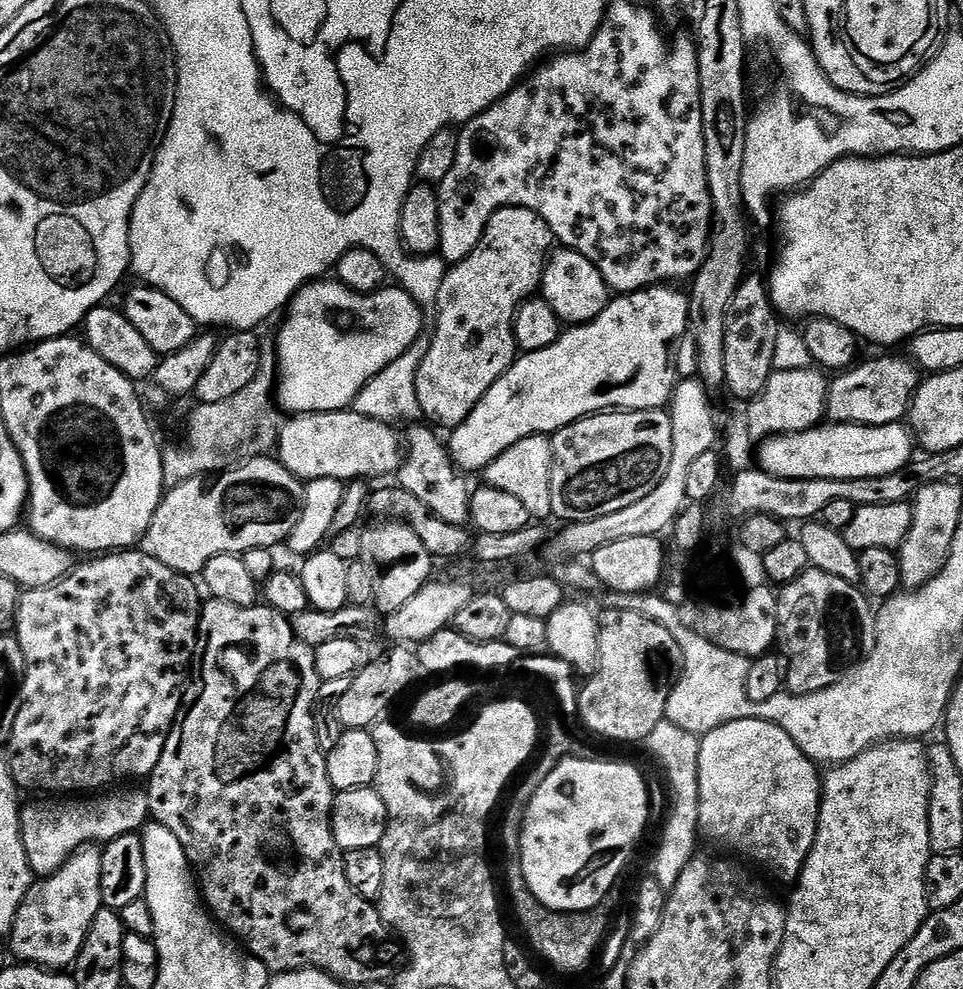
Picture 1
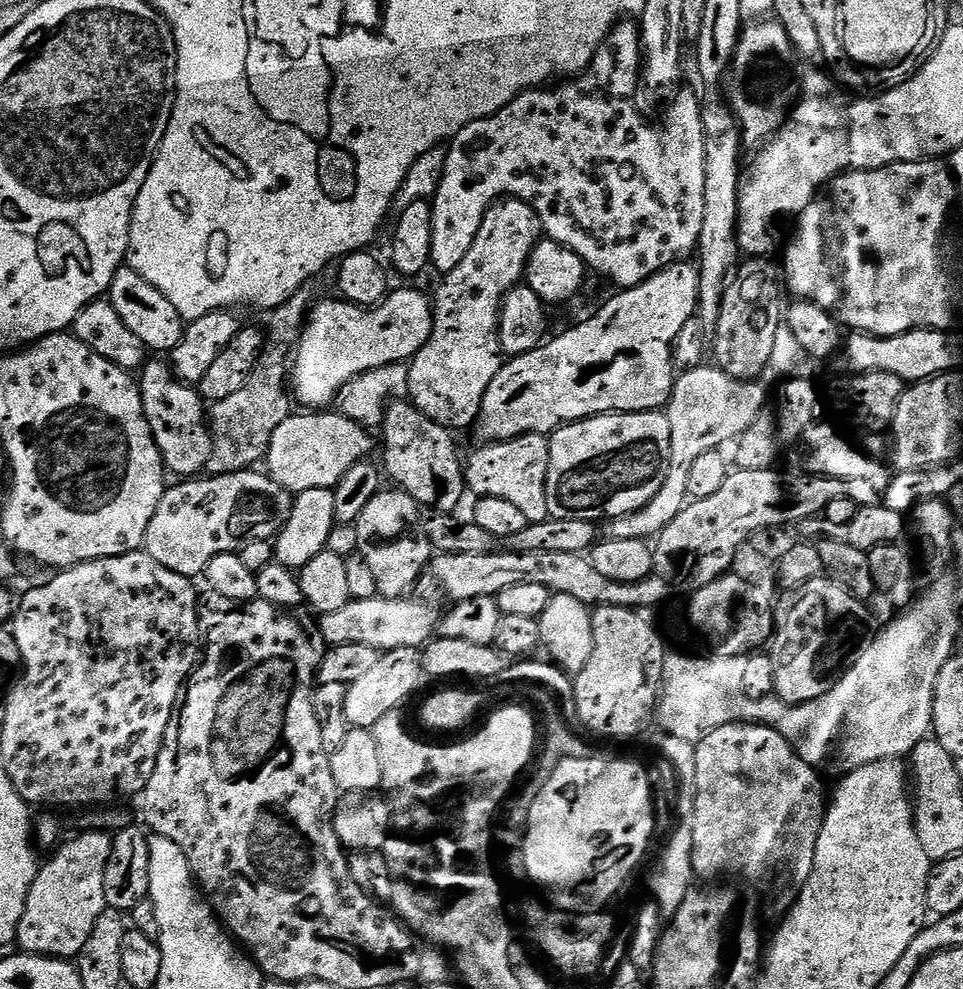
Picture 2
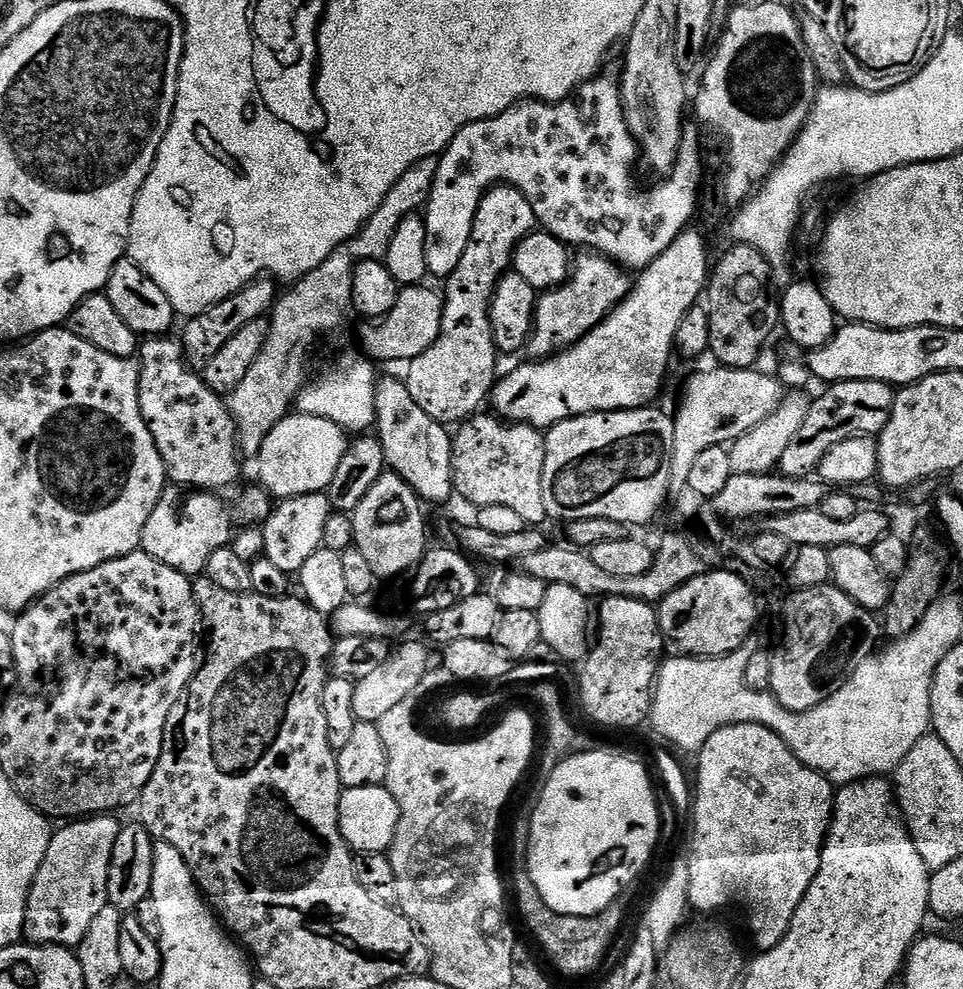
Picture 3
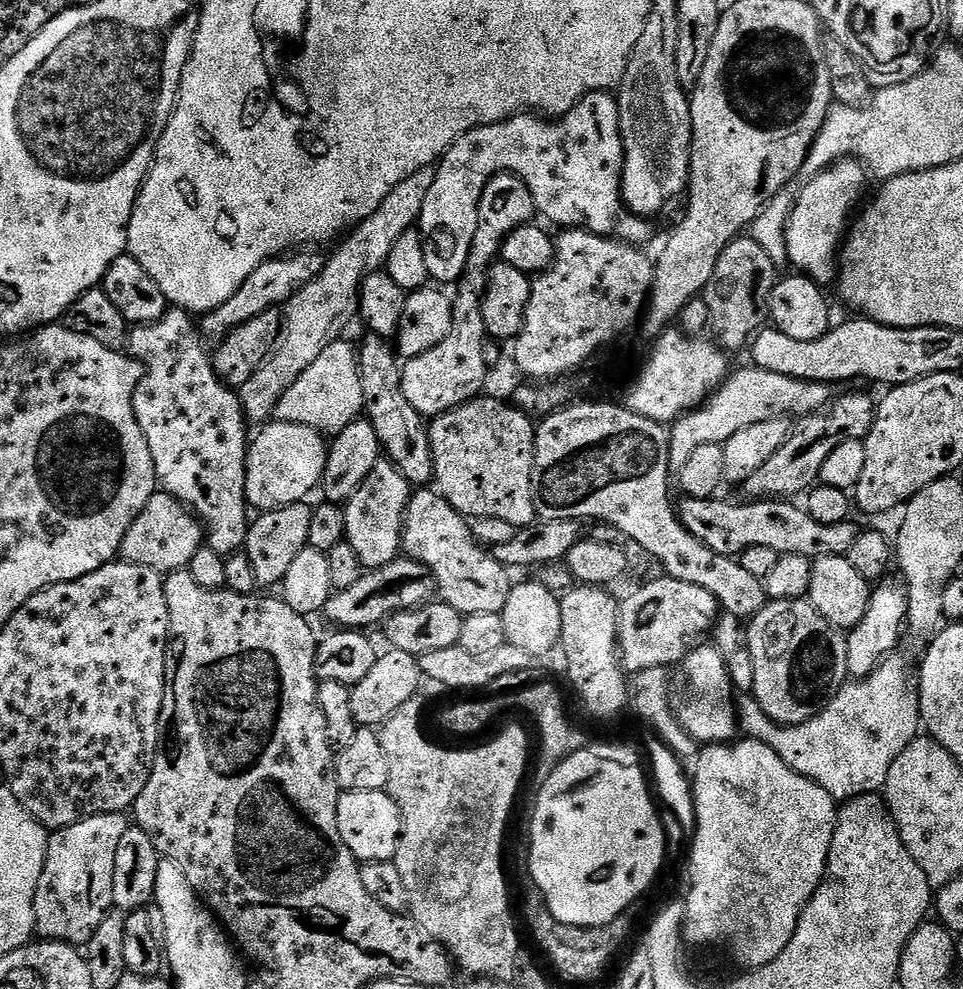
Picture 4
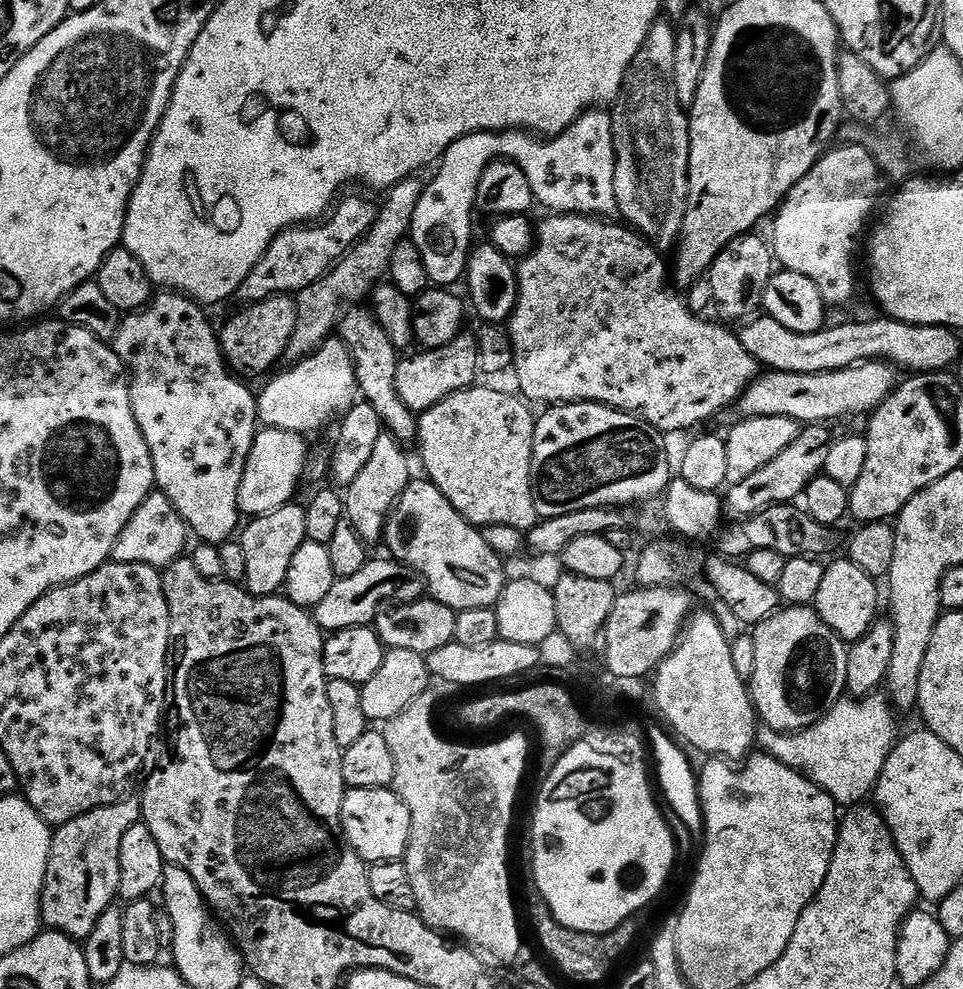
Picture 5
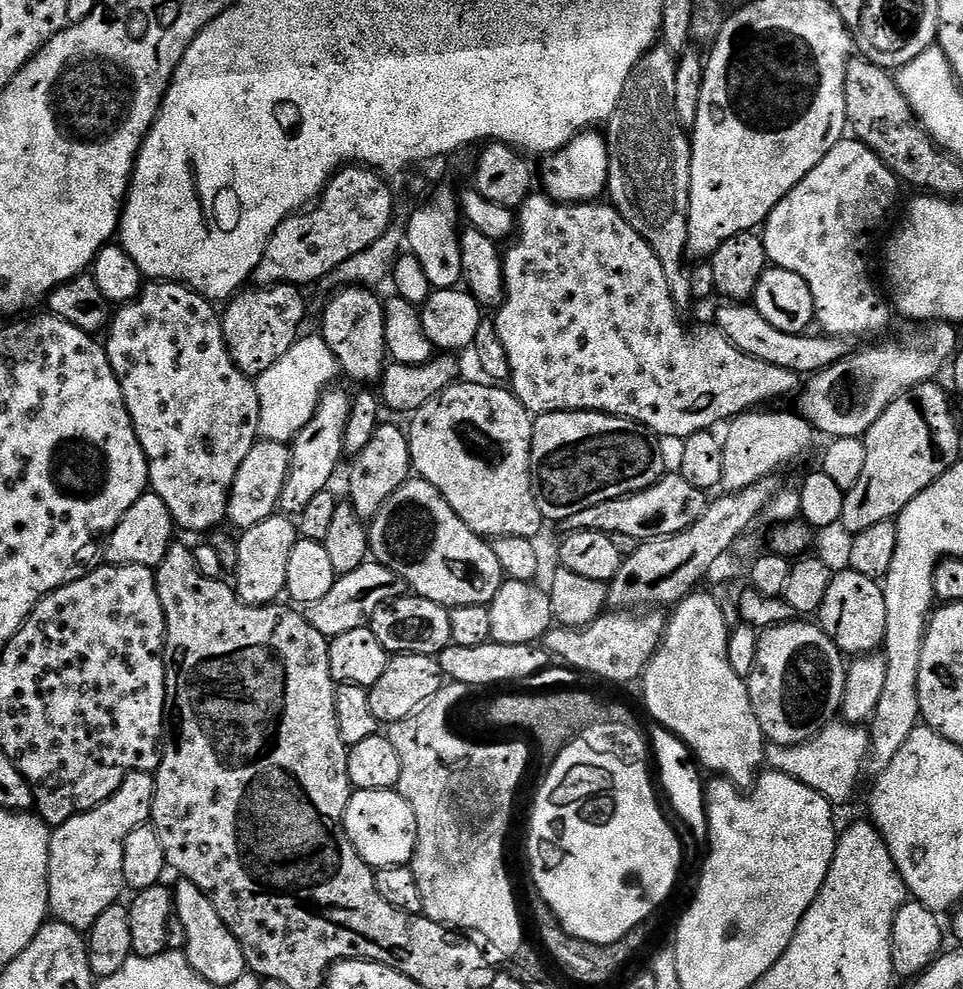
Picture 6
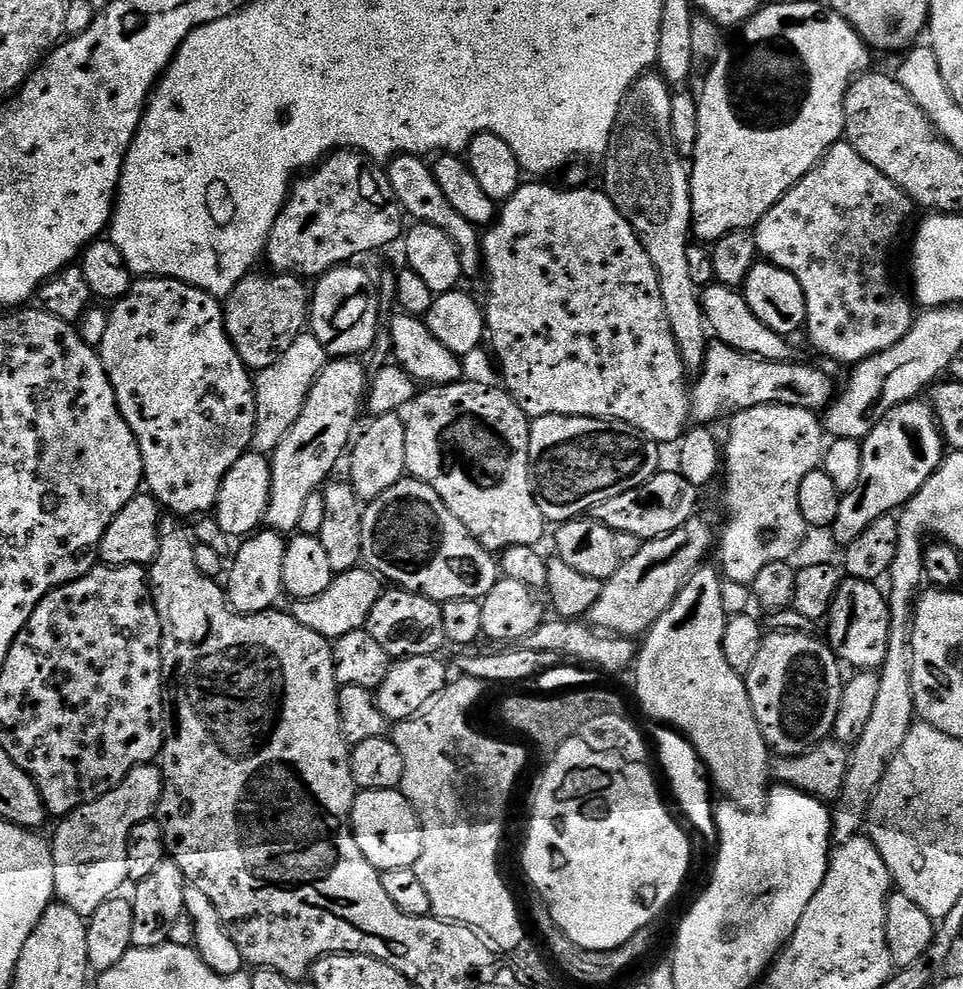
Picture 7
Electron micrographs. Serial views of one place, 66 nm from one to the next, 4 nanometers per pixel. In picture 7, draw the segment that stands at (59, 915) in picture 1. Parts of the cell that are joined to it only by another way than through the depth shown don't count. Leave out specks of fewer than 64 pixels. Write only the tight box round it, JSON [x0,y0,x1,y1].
[51,763,164,917]

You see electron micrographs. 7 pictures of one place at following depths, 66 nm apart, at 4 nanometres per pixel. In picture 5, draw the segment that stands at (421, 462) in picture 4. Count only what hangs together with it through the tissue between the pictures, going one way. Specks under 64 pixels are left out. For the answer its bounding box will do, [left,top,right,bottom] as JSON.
[338,306,418,442]

